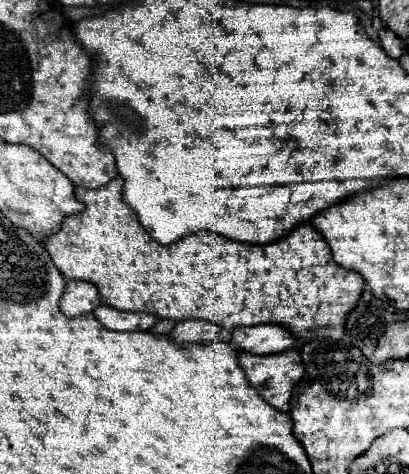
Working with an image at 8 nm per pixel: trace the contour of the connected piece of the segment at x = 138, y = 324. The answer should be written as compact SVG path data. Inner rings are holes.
M109 305L95 307L93 315L99 323L105 323L105 329L111 331L147 331L153 327L153 323L157 323L157 317L149 313L121 313Z

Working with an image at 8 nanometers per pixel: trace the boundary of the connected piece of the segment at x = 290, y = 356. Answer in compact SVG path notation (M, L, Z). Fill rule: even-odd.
M295 347L273 355L249 355L241 351L239 365L269 405L289 413L291 389L305 377L305 367Z

